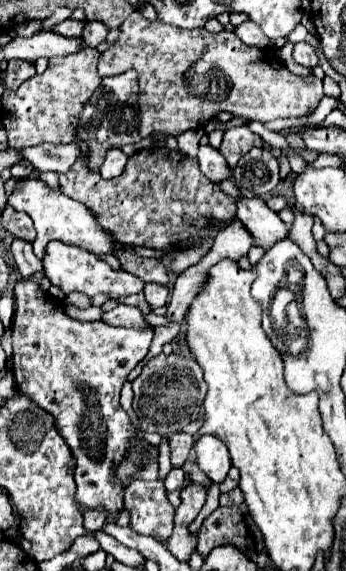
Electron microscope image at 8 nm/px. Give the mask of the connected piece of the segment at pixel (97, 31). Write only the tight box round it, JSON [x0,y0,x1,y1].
[81,22,109,46]

